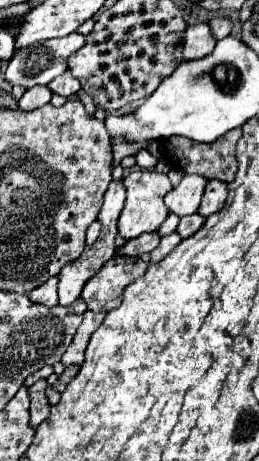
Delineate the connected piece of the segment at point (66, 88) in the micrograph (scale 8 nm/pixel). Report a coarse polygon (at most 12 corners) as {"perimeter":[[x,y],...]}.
{"perimeter":[[69,71],[53,79],[47,87],[53,93],[71,97],[81,89]]}

